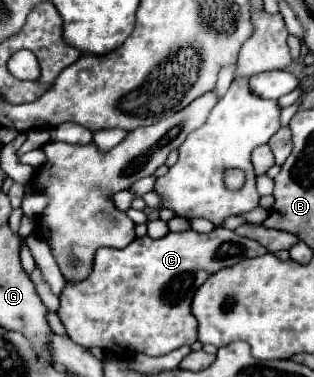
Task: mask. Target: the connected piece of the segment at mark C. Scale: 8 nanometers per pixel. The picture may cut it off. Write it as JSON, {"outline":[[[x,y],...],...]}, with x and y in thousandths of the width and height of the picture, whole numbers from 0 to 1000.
{"outline":[[[685,605],[666,621],[634,621],[621,610],[596,610],[576,621],[538,615],[519,631],[430,631],[411,653],[392,663],[379,658],[309,658],[296,684],[296,716],[290,727],[258,748],[207,748],[207,764],[188,780],[188,822],[182,838],[194,844],[213,891],[271,918],[271,923],[328,923],[334,934],[360,939],[417,928],[430,939],[468,939],[468,944],[519,944],[570,918],[602,918],[627,902],[627,854],[608,833],[608,796],[627,775],[627,764],[685,721],[704,711],[742,706],[780,684],[818,684],[838,679],[844,658],[793,631],[774,631],[723,605]]]}

